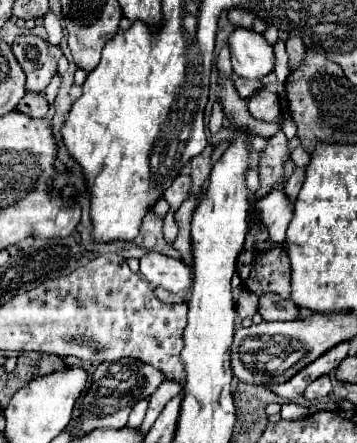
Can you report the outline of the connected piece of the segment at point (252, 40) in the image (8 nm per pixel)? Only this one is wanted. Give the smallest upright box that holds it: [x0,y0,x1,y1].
[230,28,274,78]

